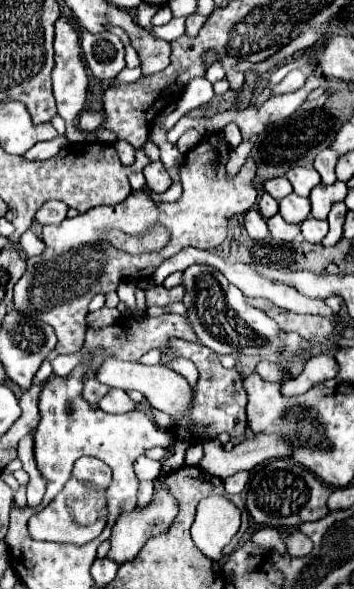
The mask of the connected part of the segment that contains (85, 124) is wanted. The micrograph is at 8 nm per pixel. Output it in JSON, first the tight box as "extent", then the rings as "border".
{"extent":[79,109,103,131],"border":[[[87,109],[79,117],[79,127],[83,131],[97,131],[101,125],[103,125],[103,113],[99,113],[99,111]]]}

